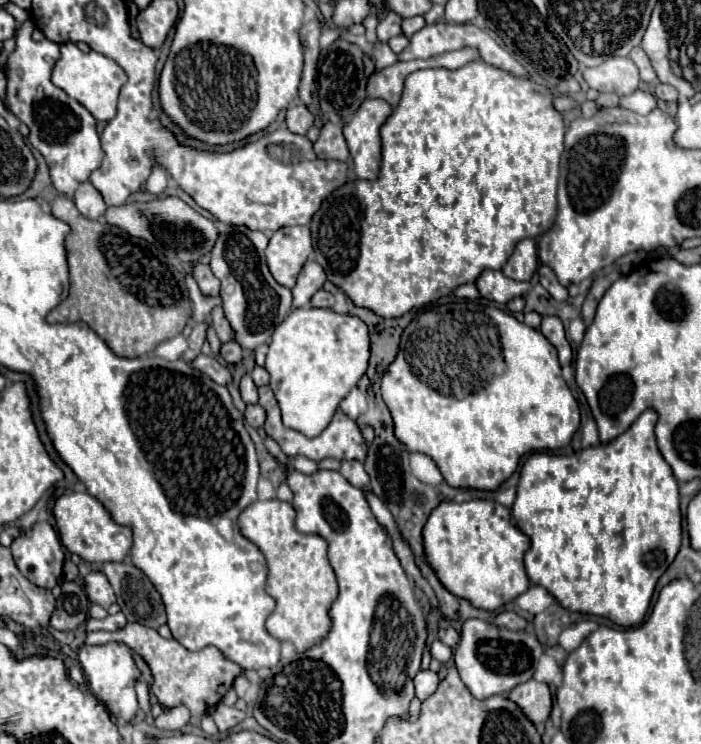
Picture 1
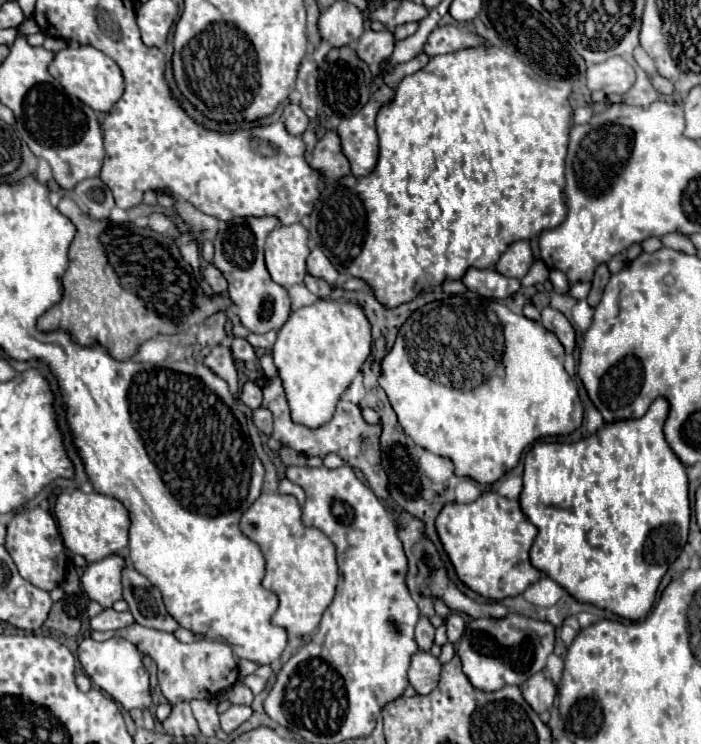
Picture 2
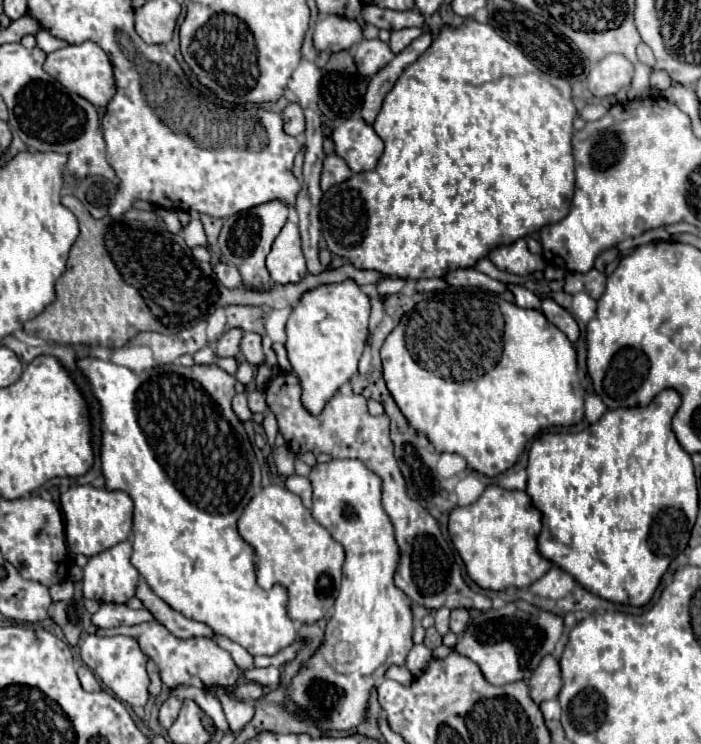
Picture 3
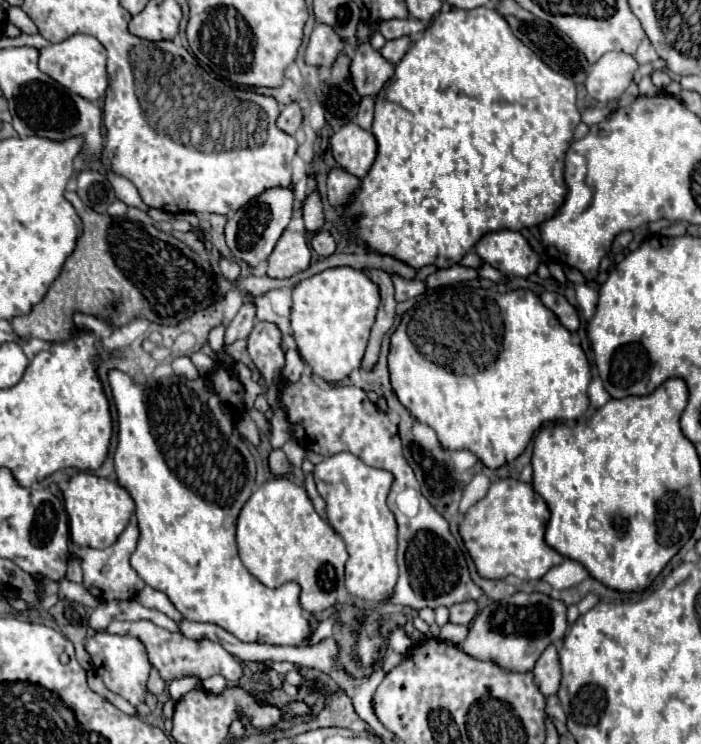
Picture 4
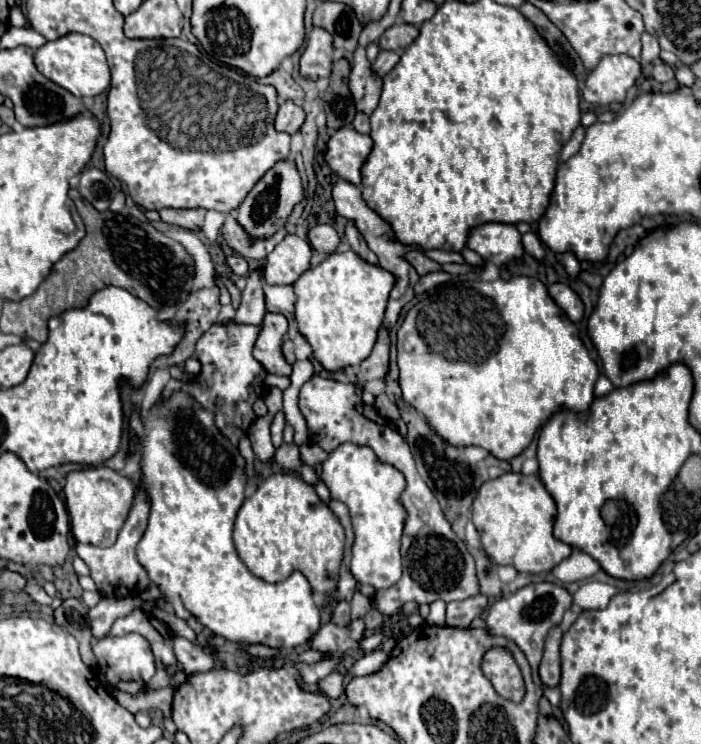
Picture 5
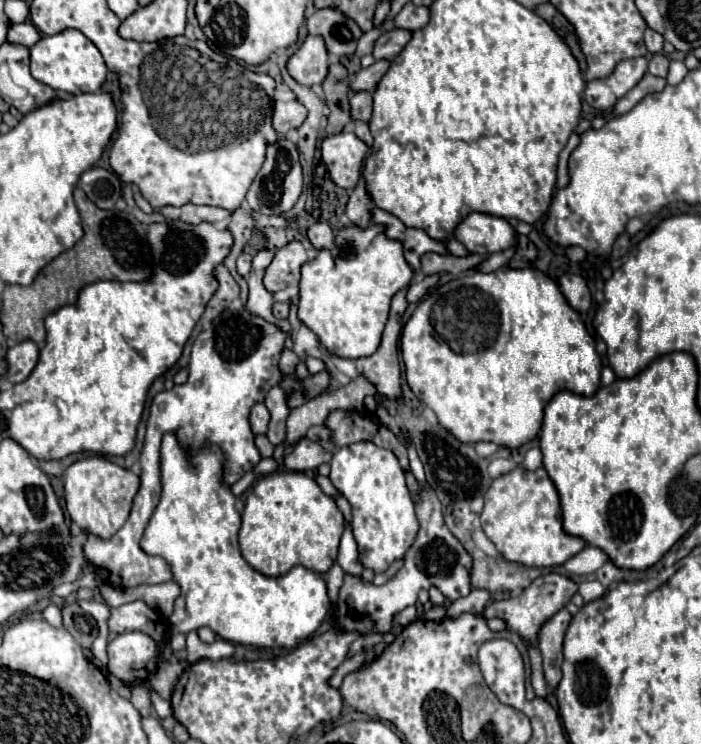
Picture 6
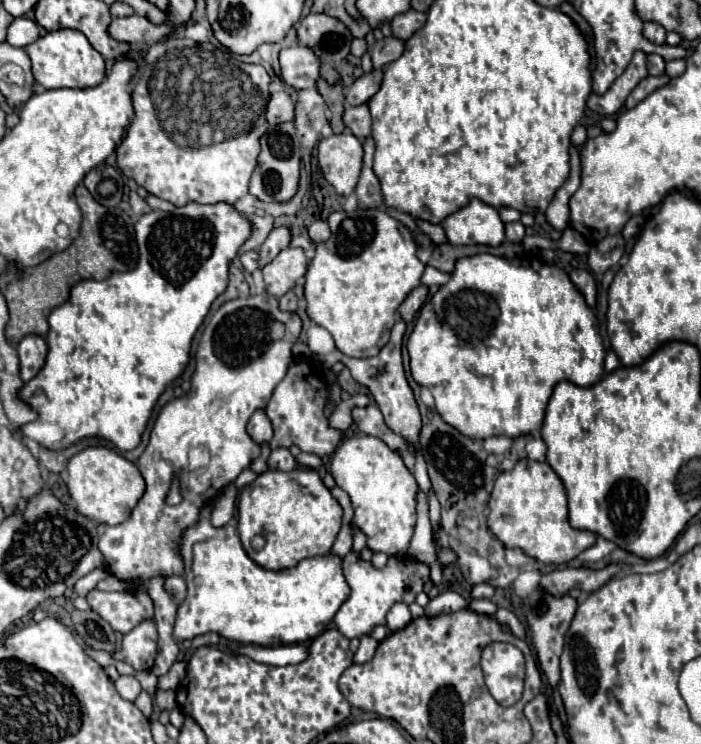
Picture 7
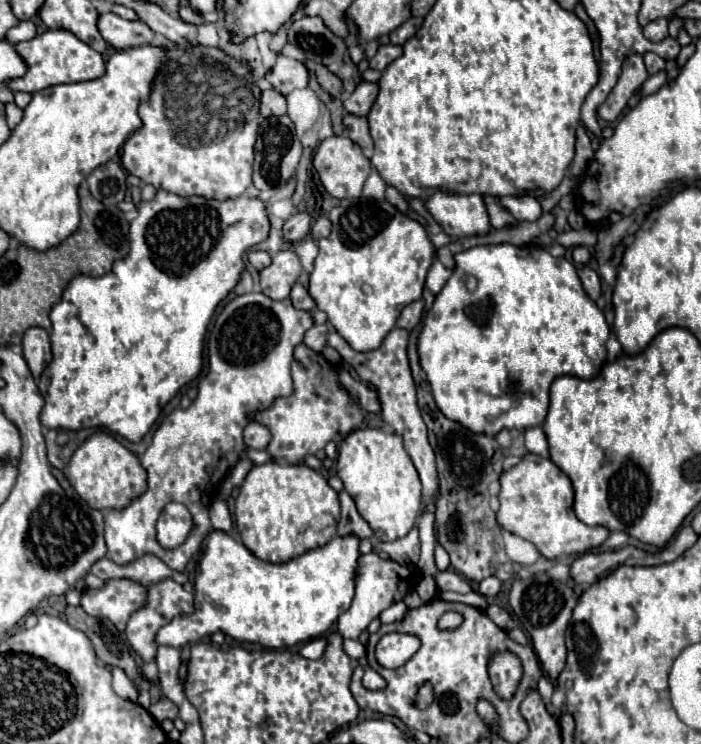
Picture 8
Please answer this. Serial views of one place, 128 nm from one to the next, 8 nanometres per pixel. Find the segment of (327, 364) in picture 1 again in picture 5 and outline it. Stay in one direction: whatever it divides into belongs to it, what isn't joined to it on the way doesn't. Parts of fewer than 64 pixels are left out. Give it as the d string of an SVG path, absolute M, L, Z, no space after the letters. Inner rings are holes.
M352 250L332 254L316 268L306 270L294 282L298 330L312 346L314 358L328 372L358 366L370 356L378 328L384 322L384 308L392 286L394 276L390 272L380 266L366 264Z

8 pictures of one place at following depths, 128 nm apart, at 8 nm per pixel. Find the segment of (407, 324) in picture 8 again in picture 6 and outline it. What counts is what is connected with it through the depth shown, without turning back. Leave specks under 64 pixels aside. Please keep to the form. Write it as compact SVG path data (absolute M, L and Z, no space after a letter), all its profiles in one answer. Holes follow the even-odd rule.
M434 274L434 276L424 276L420 280L414 280L408 288L408 302L420 302L432 289L432 286L436 286L440 276Z

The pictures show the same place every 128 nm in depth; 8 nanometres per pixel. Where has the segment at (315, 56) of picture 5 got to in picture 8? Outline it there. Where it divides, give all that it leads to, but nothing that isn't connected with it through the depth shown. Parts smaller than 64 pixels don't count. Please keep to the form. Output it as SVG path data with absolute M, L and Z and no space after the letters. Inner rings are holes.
M284 54L278 56L274 68L266 74L268 82L284 96L288 96L296 88L308 86L308 70L300 60L288 58Z

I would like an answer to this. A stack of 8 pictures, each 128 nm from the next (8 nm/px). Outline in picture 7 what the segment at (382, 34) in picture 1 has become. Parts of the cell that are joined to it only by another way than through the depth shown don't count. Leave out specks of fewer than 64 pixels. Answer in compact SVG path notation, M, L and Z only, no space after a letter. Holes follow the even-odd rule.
M364 104L364 106L348 106L346 112L344 112L344 122L358 140L364 140L366 136L370 136L372 118L370 118L368 104Z

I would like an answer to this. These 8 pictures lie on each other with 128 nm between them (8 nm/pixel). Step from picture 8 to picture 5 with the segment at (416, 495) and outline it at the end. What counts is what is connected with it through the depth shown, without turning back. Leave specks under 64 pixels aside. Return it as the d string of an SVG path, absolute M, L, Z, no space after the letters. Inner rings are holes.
M342 444L322 464L322 482L328 486L330 496L340 500L350 510L354 528L350 572L356 584L370 584L374 590L394 586L402 576L400 538L406 512L398 502L406 486L404 476L390 464L380 464L368 446Z

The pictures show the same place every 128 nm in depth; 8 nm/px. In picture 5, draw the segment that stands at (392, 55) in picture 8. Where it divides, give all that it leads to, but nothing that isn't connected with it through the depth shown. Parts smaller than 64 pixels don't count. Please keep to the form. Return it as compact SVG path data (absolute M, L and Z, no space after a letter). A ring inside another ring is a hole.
M394 24L390 26L382 36L380 36L380 48L382 50L394 50L394 52L402 52L406 46L410 46L414 42L414 38L420 34L418 26L412 24Z

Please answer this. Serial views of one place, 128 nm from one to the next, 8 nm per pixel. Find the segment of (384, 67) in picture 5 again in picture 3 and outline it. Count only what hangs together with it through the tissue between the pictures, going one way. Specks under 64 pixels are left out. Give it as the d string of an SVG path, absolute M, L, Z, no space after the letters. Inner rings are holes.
M404 28L404 30L394 30L392 38L390 38L390 50L394 54L402 52L412 40L416 40L422 34L420 28Z

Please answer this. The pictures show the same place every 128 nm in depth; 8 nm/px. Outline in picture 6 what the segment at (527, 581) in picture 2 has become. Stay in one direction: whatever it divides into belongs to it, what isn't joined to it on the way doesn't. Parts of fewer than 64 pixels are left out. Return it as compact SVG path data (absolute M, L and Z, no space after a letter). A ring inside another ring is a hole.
M518 466L496 478L484 494L480 522L484 534L494 542L496 550L506 560L524 566L560 566L584 548L584 540L562 530L558 492L544 468L530 472Z

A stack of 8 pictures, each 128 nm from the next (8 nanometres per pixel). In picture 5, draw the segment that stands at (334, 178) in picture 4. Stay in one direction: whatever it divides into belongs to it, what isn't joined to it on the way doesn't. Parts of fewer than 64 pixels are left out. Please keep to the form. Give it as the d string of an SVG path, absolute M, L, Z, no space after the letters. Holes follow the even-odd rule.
M338 180L338 182L336 182L336 186L332 188L332 200L334 200L336 212L338 212L340 216L344 216L346 220L354 222L354 226L358 228L358 232L360 232L362 238L366 240L368 248L370 248L372 252L376 252L376 256L378 256L378 260L380 260L380 266L382 266L384 270L388 270L388 272L396 278L396 280L394 280L394 288L392 288L392 292L390 292L388 306L386 306L386 318L384 318L384 324L386 324L388 328L392 328L392 326L396 324L396 320L398 320L398 314L400 314L402 306L414 298L414 284L416 284L418 278L420 278L420 276L416 274L416 270L402 258L402 254L408 252L410 246L404 246L404 244L400 244L400 242L396 242L396 240L392 238L390 226L388 226L374 210L370 210L370 208L366 206L366 202L364 202L362 196L360 196L360 188L354 186L354 184L350 184L348 180Z

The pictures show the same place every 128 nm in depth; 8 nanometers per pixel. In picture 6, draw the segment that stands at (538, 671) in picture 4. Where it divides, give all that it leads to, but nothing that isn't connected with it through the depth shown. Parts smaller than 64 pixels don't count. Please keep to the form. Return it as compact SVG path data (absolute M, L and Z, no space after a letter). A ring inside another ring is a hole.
M562 608L558 614L554 614L540 630L538 636L538 648L544 660L544 678L546 684L550 688L556 688L560 678L562 678L562 640L564 640L564 632L568 628L570 622L570 614L566 608Z

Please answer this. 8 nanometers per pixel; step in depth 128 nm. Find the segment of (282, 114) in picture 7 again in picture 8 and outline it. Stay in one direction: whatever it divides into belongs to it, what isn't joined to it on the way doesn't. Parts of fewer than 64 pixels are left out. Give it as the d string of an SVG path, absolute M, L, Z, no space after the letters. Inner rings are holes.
M264 90L260 100L260 114L264 118L268 116L282 116L286 114L286 98L278 90Z

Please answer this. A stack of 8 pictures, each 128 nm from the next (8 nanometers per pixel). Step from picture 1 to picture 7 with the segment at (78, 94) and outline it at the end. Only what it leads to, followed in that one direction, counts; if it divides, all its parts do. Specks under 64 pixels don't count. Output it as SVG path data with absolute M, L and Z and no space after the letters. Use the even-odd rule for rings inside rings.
M64 28L48 32L24 48L32 60L32 74L36 82L46 88L92 88L104 80L104 58L92 48L80 30Z

